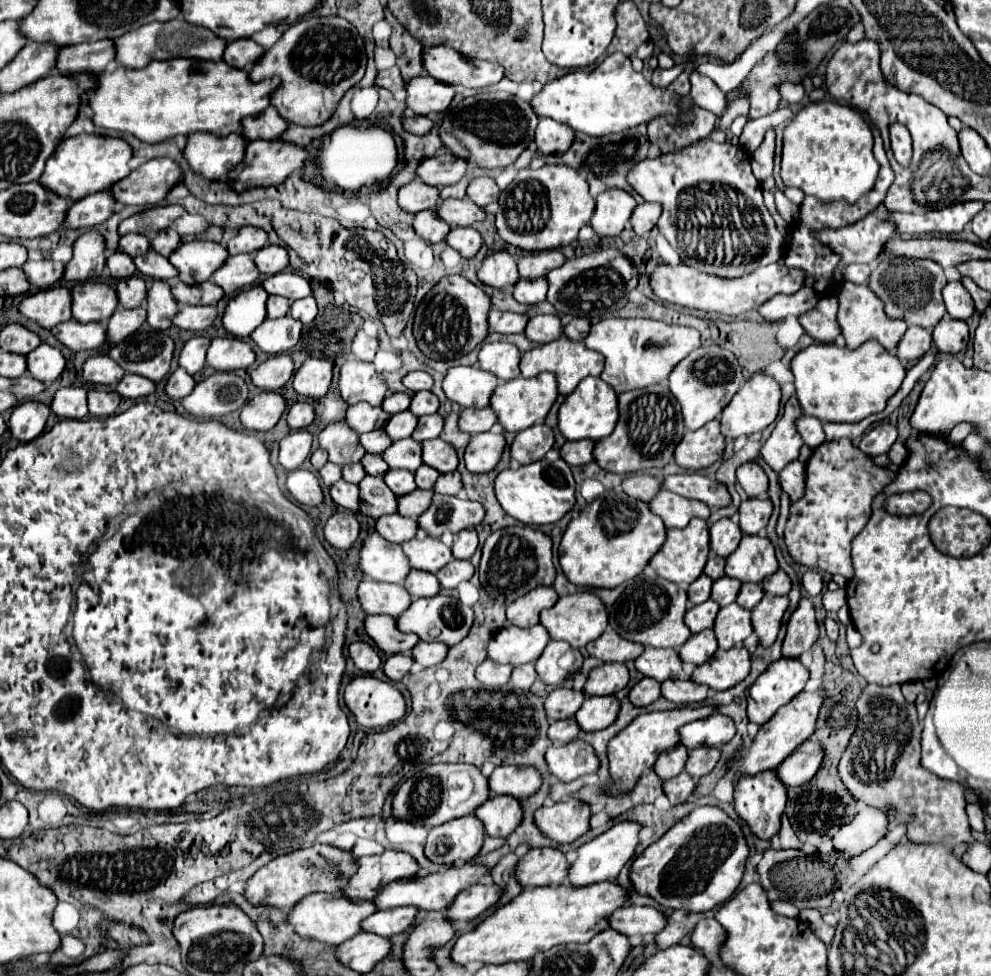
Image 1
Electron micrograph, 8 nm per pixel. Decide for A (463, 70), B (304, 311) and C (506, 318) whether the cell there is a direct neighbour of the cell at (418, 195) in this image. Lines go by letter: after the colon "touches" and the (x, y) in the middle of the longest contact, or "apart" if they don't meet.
A: apart
B: apart
C: apart

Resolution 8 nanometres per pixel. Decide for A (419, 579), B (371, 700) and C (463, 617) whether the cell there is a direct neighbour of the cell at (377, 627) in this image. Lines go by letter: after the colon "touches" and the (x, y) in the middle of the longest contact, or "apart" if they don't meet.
A: apart
B: apart
C: touches (404, 631)

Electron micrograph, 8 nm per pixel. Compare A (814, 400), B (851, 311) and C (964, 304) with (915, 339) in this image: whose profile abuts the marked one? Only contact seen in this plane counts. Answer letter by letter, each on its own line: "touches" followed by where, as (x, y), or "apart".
A: touches (897, 356)
B: touches (900, 339)
C: apart

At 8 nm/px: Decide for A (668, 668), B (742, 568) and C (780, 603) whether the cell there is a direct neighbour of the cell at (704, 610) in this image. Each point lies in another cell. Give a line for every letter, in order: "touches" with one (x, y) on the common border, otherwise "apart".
A: apart
B: apart
C: apart

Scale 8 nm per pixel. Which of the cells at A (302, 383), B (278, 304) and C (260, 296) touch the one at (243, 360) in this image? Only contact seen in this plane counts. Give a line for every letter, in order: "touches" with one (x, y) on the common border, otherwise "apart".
A: apart
B: apart
C: touches (234, 337)

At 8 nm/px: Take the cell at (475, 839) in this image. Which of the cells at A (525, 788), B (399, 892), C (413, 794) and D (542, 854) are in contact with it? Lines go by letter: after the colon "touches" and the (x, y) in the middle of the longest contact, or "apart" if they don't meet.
A: apart
B: touches (459, 864)
C: touches (451, 820)
D: apart

